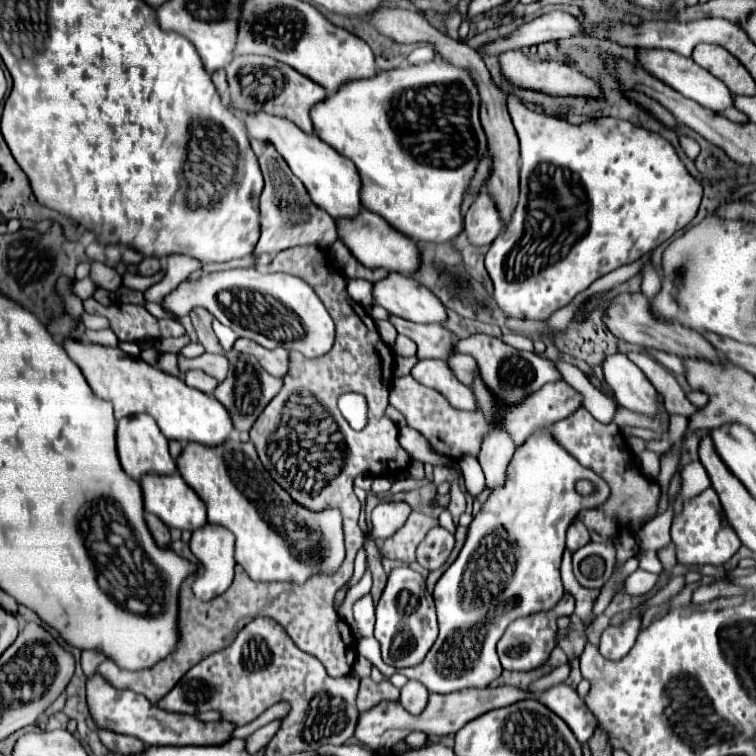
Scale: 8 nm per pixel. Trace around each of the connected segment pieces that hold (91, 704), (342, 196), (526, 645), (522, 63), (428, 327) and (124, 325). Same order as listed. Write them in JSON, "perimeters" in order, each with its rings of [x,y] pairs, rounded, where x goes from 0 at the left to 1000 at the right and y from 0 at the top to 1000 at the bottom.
{"perimeters":[[[[124,892],[122,899],[114,905],[114,918],[116,918],[116,937],[122,944],[122,952],[127,955],[130,963],[143,963],[151,968],[161,968],[177,976],[185,976],[193,987],[204,984],[225,984],[225,987],[243,987],[243,984],[257,984],[257,987],[275,987],[275,984],[299,984],[299,979],[307,976],[310,958],[307,955],[267,955],[259,947],[251,944],[230,944],[220,942],[204,931],[196,929],[188,918],[177,918],[172,913],[153,913],[148,910],[140,899]]],[[[339,148],[339,151],[320,151],[320,159],[328,169],[331,183],[362,190],[368,204],[384,220],[386,230],[402,241],[415,270],[421,270],[426,278],[431,278],[442,288],[466,288],[476,280],[476,275],[479,275],[476,233],[471,228],[471,220],[460,209],[447,204],[439,193],[434,193],[418,177],[399,175],[389,161],[384,161],[378,156],[360,153],[352,148]]],[[[746,786],[743,794],[725,810],[712,810],[712,812],[704,812],[704,815],[696,815],[696,817],[685,817],[680,820],[667,841],[659,847],[659,868],[661,868],[661,878],[667,886],[685,886],[685,889],[698,889],[698,886],[706,886],[706,884],[714,884],[720,876],[725,876],[728,870],[728,862],[733,860],[735,854],[735,836],[738,836],[738,828],[735,828],[735,820],[741,815],[754,815],[759,810],[759,791],[754,786]]],[[[685,66],[683,69],[667,69],[661,74],[661,85],[664,85],[664,98],[677,111],[685,111],[685,114],[693,114],[693,116],[714,119],[714,122],[733,124],[733,127],[786,127],[786,130],[794,127],[788,111],[783,106],[778,106],[775,101],[765,98],[765,93],[759,87],[751,87],[751,85],[741,85],[741,82],[704,82]]],[[[519,421],[519,429],[524,431],[526,442],[534,442],[545,447],[553,458],[550,474],[582,474],[595,476],[601,466],[601,439],[590,437],[585,429],[545,429],[532,421]]],[[[111,397],[111,410],[116,415],[140,418],[156,450],[172,450],[172,452],[180,452],[185,447],[212,450],[225,444],[241,444],[246,439],[238,426],[209,423],[190,405],[180,405],[180,402],[135,405],[127,397]]]]}

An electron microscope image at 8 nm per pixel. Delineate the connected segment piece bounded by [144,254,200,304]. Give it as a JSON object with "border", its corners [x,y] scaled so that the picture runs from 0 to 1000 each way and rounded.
{"border":[[[238,336],[222,339],[220,341],[220,362],[217,362],[217,368],[209,376],[204,376],[201,381],[196,381],[190,386],[193,397],[212,402],[220,389],[225,389],[241,370],[246,370],[262,354],[265,354],[265,347],[257,344],[257,341],[238,339]]]}

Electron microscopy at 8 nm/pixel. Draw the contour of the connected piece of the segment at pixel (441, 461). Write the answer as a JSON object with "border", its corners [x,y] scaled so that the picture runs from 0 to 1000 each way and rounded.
{"border":[[[532,566],[526,574],[526,582],[532,587],[532,593],[548,606],[548,608],[558,608],[561,614],[571,614],[571,616],[598,616],[598,608],[590,608],[585,603],[577,603],[577,598],[569,593],[569,587],[563,587],[563,579],[556,571],[548,571],[545,566]]]}

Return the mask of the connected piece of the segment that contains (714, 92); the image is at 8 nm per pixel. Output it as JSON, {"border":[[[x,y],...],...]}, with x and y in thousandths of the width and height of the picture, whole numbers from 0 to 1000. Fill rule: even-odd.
{"border":[[[844,63],[841,77],[854,95],[862,95],[862,101],[868,101],[870,106],[884,111],[886,116],[892,116],[902,127],[907,127],[907,130],[913,130],[913,132],[944,146],[944,148],[952,148],[952,146],[968,140],[968,122],[960,116],[960,111],[955,111],[955,106],[950,106],[947,101],[934,95],[929,87],[923,87],[915,77],[905,77],[897,69],[873,66],[873,63]]]}

